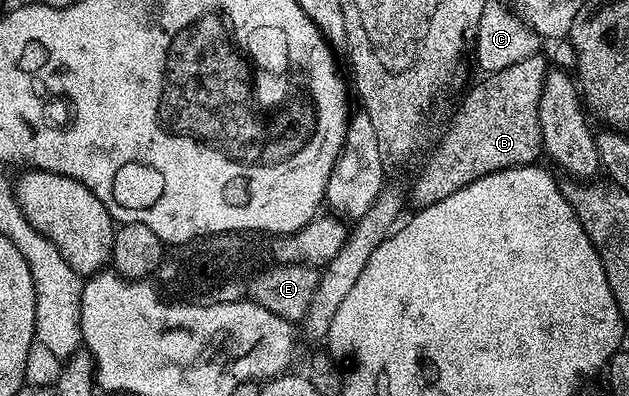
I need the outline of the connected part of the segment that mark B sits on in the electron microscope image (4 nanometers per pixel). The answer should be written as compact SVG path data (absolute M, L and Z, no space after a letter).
M537 54L530 58L522 58L522 62L514 62L514 66L506 66L506 70L498 70L497 72L487 73L468 93L464 96L464 101L456 108L456 114L452 121L448 124L448 129L444 132L444 137L436 144L436 149L429 156L428 161L424 164L424 169L420 172L420 177L412 184L412 200L410 196L410 204L413 209L419 210L426 206L434 206L434 202L442 202L442 198L450 198L450 194L454 194L458 190L462 190L466 186L470 186L470 182L478 182L478 178L482 178L486 174L494 174L498 170L506 170L507 168L517 168L523 164L535 164L541 159L542 145L544 139L540 133L540 123L538 122L539 98L542 97L544 77L550 69L547 59L543 60L543 55Z

